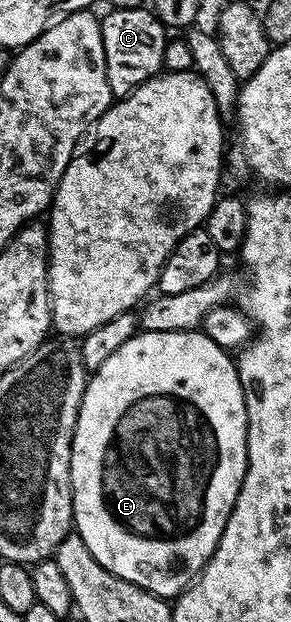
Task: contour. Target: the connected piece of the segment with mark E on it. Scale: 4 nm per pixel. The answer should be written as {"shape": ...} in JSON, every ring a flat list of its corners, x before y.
{"shape":[[157,331,156,333,136,332,99,369,90,374,87,390,79,404,79,418,75,421,75,434,71,437,71,511,73,529,89,547,91,557,101,563,113,575,149,591,164,599,180,596,200,576,204,565,211,559,219,546,219,540,231,509,247,473,247,408,243,388,239,382,239,370,232,354,222,349,213,339,201,331]]}

